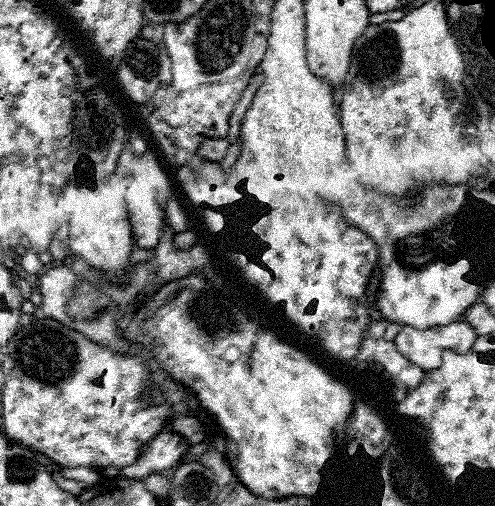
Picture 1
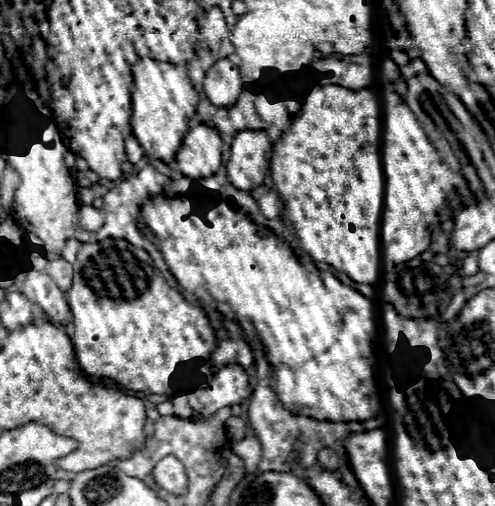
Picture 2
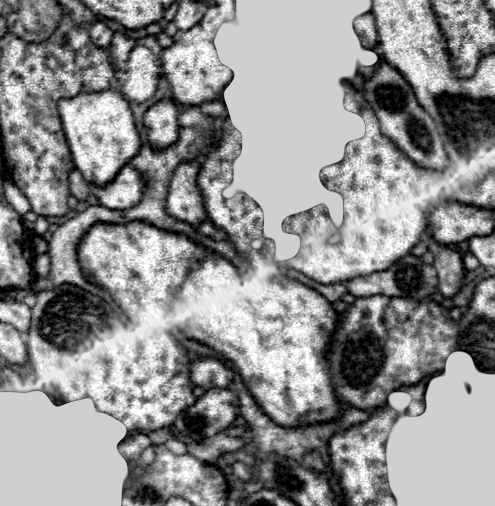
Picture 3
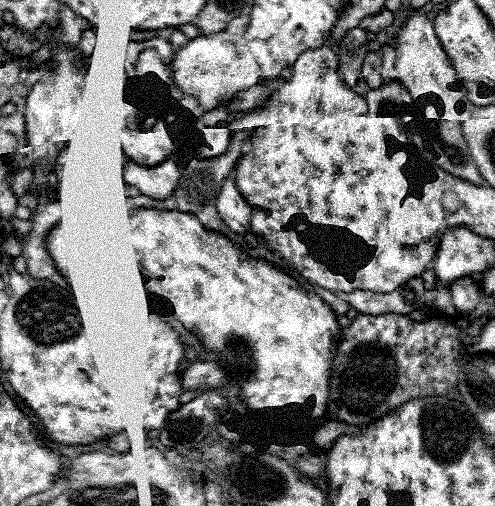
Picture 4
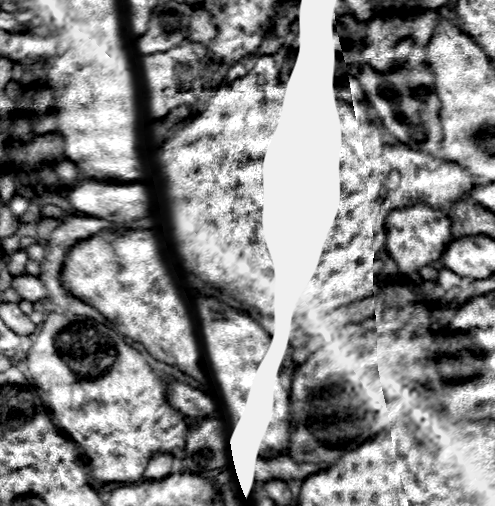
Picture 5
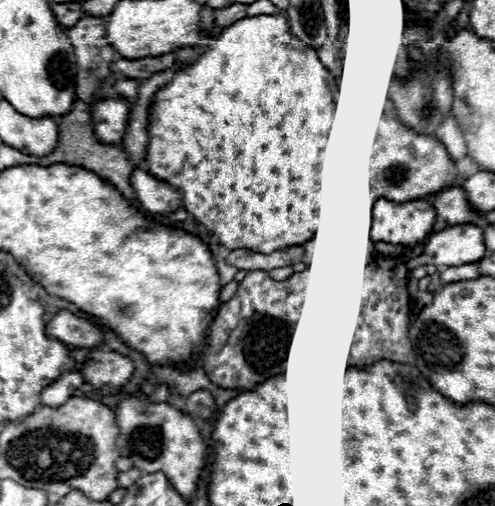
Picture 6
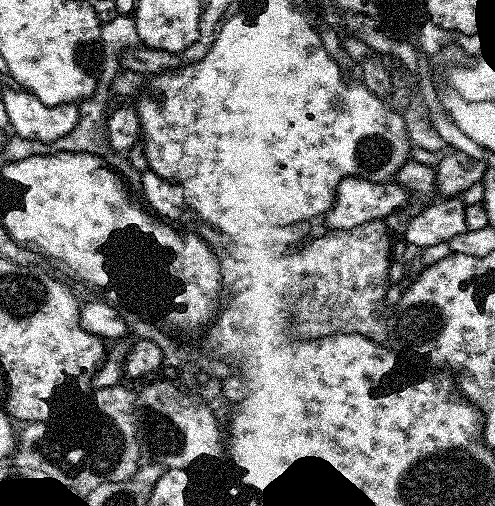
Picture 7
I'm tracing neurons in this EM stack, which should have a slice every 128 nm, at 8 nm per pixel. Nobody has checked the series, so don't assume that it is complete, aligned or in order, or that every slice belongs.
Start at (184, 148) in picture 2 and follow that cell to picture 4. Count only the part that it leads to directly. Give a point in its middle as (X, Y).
(158, 183)

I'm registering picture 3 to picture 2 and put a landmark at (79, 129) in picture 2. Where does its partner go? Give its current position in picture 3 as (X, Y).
(28, 182)

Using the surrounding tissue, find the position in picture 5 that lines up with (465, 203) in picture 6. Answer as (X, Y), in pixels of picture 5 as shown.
(467, 208)

